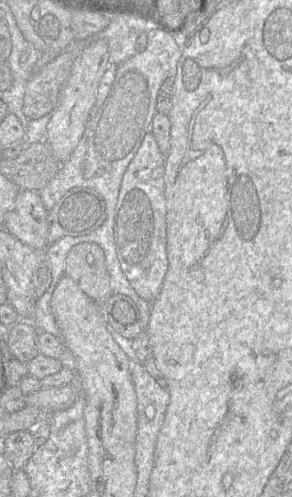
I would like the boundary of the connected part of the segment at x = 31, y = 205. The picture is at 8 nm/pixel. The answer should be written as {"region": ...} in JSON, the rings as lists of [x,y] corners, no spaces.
{"region":[[[20,190],[15,204],[4,216],[3,227],[22,243],[41,252],[48,246],[47,216],[39,192]]]}

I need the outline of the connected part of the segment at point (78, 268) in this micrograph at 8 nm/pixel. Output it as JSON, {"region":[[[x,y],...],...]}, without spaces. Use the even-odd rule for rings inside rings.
{"region":[[[82,242],[70,249],[66,257],[64,274],[73,279],[79,288],[95,302],[104,302],[112,294],[105,255],[102,248],[95,242]]]}

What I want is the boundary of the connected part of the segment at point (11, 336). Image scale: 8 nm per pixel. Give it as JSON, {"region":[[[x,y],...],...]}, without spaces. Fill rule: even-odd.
{"region":[[[18,320],[8,330],[8,349],[11,355],[28,363],[38,355],[36,347],[38,330],[30,321]]]}

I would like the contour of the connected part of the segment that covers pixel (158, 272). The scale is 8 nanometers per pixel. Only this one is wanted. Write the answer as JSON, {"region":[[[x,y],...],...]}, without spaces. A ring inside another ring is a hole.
{"region":[[[148,132],[123,175],[114,218],[121,270],[135,292],[150,303],[158,297],[168,270],[164,158],[153,133]]]}

